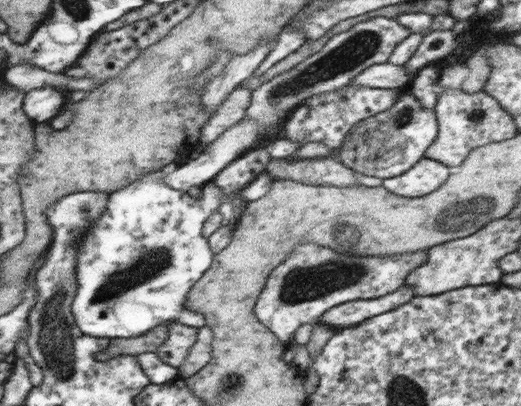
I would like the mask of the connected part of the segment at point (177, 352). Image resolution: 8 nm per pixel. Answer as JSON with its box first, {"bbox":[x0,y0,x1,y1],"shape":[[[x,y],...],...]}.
{"bbox":[156,322,198,366],"shape":[[[173,322],[167,326],[167,331],[168,337],[164,344],[156,350],[156,353],[171,366],[181,366],[189,354],[189,348],[196,341],[198,328]]]}

